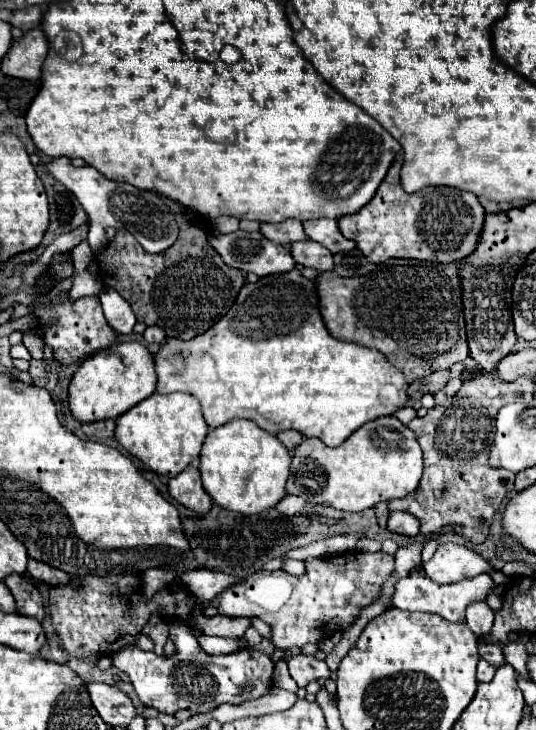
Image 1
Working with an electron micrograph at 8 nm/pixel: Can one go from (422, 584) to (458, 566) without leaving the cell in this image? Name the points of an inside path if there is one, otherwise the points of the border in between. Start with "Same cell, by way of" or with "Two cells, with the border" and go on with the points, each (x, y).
Two cells, with the border (422, 565), (427, 576), (440, 585), (454, 584), (461, 582), (461, 580), (474, 578), (479, 576), (479, 574), (488, 574), (497, 584), (506, 585)

